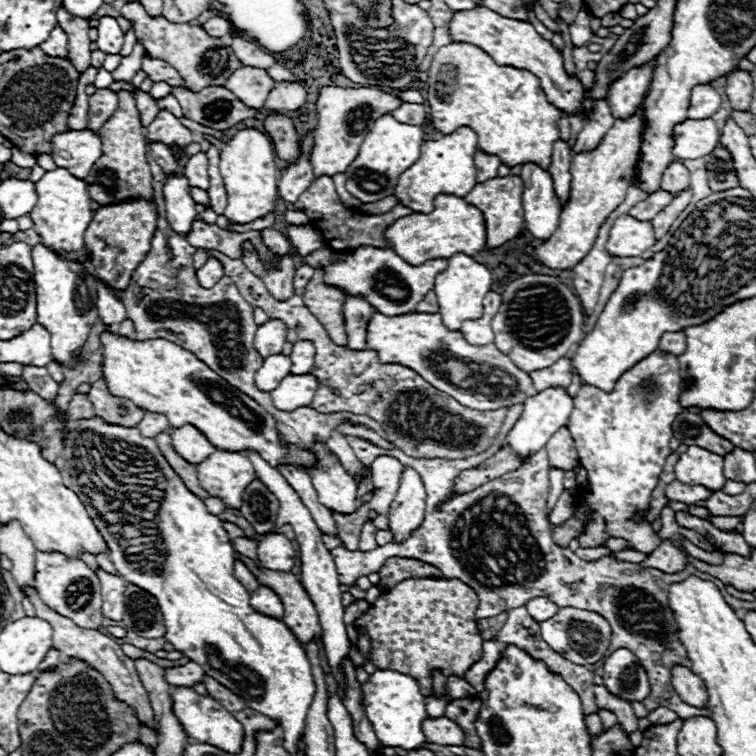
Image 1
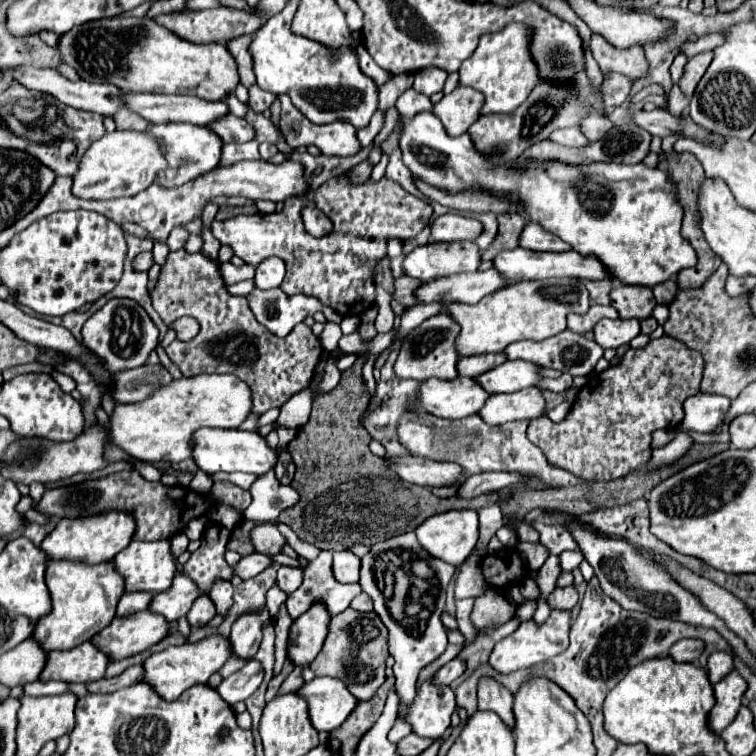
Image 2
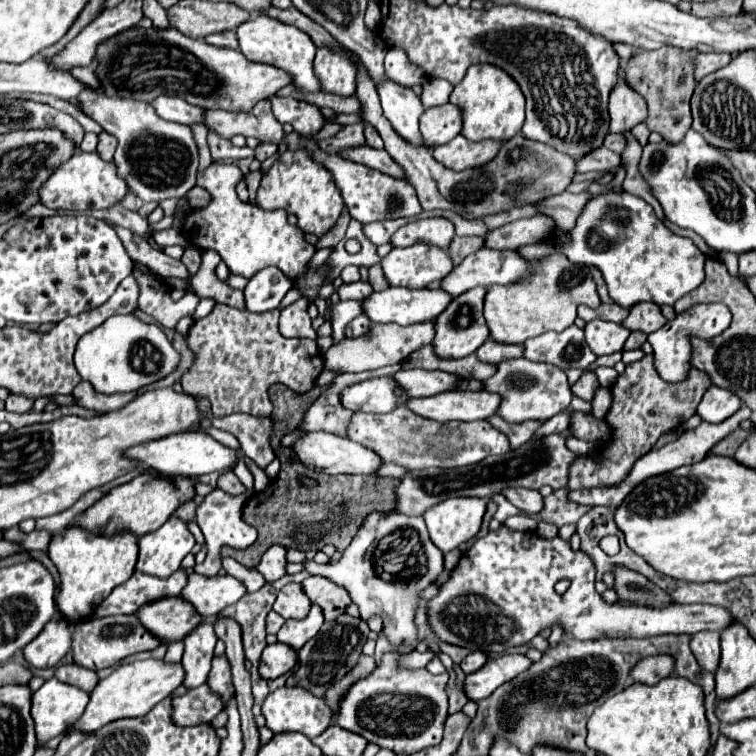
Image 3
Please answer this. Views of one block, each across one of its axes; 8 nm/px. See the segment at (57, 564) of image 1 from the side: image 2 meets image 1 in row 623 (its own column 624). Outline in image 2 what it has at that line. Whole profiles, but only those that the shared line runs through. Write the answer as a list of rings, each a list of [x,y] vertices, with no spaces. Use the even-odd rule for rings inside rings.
[[[620,72],[604,74],[602,86],[600,86],[600,96],[604,102],[604,116],[610,116],[630,96],[632,84],[634,82]]]

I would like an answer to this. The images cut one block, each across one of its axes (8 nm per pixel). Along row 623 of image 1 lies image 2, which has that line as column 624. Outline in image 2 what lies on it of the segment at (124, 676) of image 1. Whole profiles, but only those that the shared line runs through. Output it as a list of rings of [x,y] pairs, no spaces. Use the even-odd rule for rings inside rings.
[[[592,34],[590,50],[592,50],[596,62],[600,64],[602,72],[610,72],[610,70],[622,72],[622,74],[630,76],[632,80],[638,80],[646,74],[648,62],[646,62],[644,50],[640,46],[616,48],[616,46],[610,46],[610,42],[606,42],[606,38]]]

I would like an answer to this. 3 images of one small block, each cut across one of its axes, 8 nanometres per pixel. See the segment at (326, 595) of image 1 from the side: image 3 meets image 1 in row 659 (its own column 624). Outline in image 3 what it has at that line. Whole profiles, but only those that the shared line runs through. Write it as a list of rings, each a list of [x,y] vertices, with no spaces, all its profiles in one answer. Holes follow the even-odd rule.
[[[592,320],[584,328],[586,342],[590,350],[598,356],[614,354],[624,348],[626,338],[630,336],[630,330],[626,330],[622,324],[606,322],[606,320]]]

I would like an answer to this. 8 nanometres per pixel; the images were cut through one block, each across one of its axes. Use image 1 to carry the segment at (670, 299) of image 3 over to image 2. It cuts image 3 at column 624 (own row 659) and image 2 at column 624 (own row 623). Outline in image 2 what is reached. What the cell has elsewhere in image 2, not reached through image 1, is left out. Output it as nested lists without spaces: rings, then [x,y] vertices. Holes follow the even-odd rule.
[[[432,112],[416,114],[412,120],[402,122],[400,148],[404,154],[404,164],[422,182],[444,190],[448,194],[460,194],[464,190],[486,192],[494,196],[516,196],[520,212],[528,216],[530,222],[540,224],[546,232],[556,234],[564,242],[572,244],[580,254],[596,254],[600,262],[606,264],[614,280],[624,284],[656,286],[674,278],[682,268],[694,266],[696,252],[686,238],[680,234],[682,226],[682,204],[678,202],[678,190],[666,170],[648,168],[646,164],[624,166],[610,162],[590,162],[590,164],[566,164],[562,160],[526,160],[522,164],[504,162],[494,164],[488,154],[482,154],[470,134],[452,138],[442,122]]]

